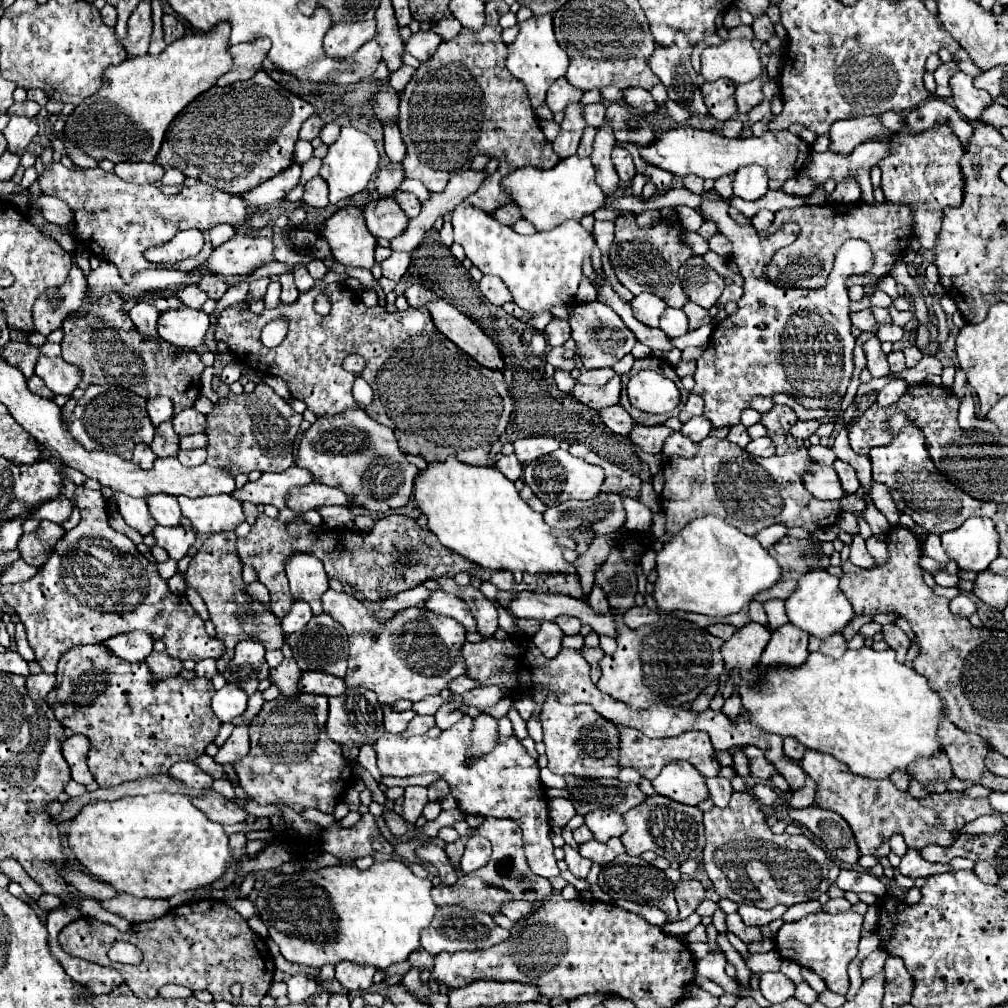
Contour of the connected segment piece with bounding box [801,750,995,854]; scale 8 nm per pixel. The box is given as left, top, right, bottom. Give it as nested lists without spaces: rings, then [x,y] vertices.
[[[805,750],[801,758],[803,770],[817,782],[817,806],[827,808],[843,816],[859,844],[861,854],[875,854],[875,850],[889,840],[893,834],[901,834],[909,848],[925,848],[927,844],[939,844],[943,848],[953,844],[953,834],[963,824],[983,816],[993,814],[987,798],[969,800],[959,792],[943,792],[931,794],[929,798],[917,800],[909,792],[901,792],[895,788],[891,780],[871,780],[865,776],[855,776],[847,772],[847,764],[835,760],[835,756],[827,756],[823,752]]]

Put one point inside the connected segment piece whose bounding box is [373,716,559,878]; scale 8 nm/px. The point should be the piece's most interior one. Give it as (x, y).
(505, 783)

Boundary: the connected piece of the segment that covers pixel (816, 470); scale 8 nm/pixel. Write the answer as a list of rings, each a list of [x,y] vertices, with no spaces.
[[[811,464],[807,476],[803,476],[803,482],[807,482],[807,490],[819,500],[841,500],[845,496],[833,466]]]

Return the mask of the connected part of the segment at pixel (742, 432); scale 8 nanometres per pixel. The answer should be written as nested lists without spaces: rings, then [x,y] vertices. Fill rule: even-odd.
[[[735,424],[735,426],[729,430],[727,440],[729,440],[729,442],[735,442],[735,444],[741,446],[741,448],[745,448],[745,446],[751,442],[751,438],[749,438],[749,434],[747,434],[747,430],[745,430],[743,424]]]

